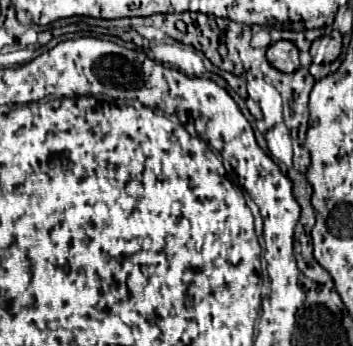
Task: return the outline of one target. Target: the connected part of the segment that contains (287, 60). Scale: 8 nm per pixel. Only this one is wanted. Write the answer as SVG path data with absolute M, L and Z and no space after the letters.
M279 40L267 48L267 60L281 72L295 72L299 68L299 50L293 42Z

